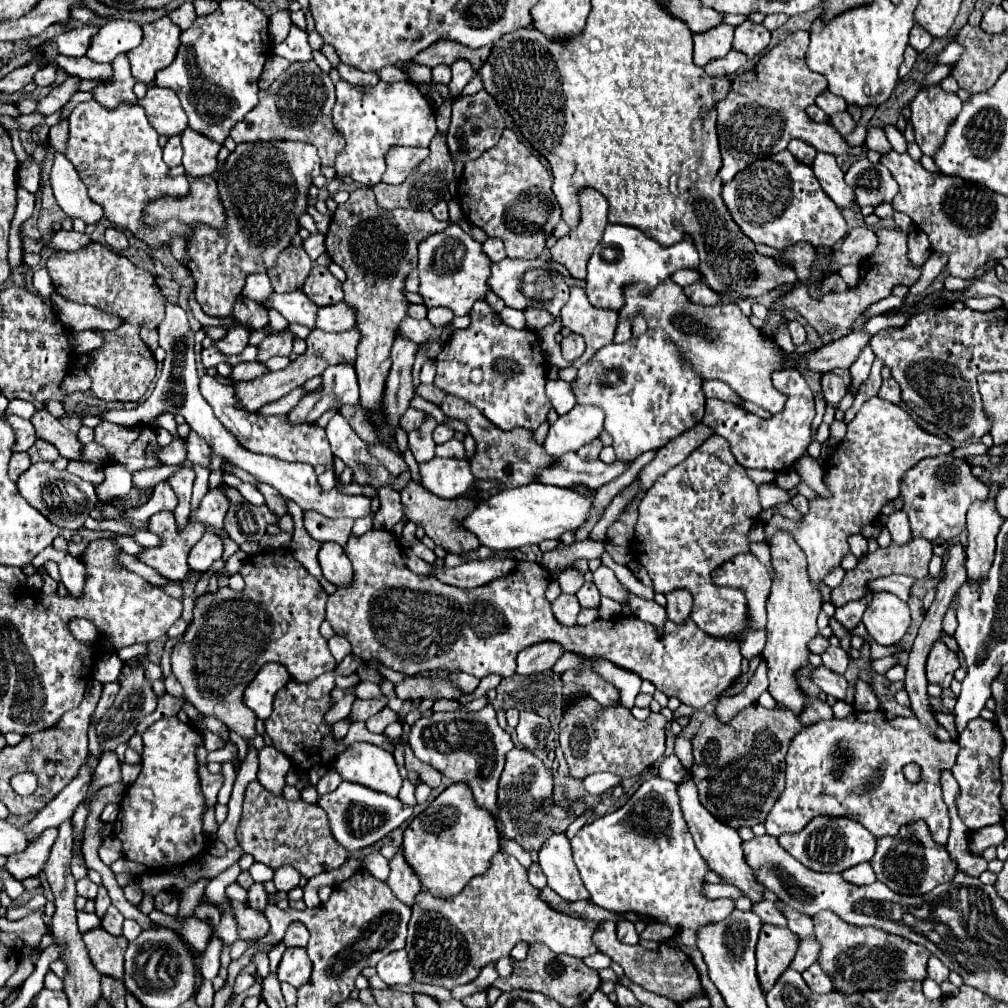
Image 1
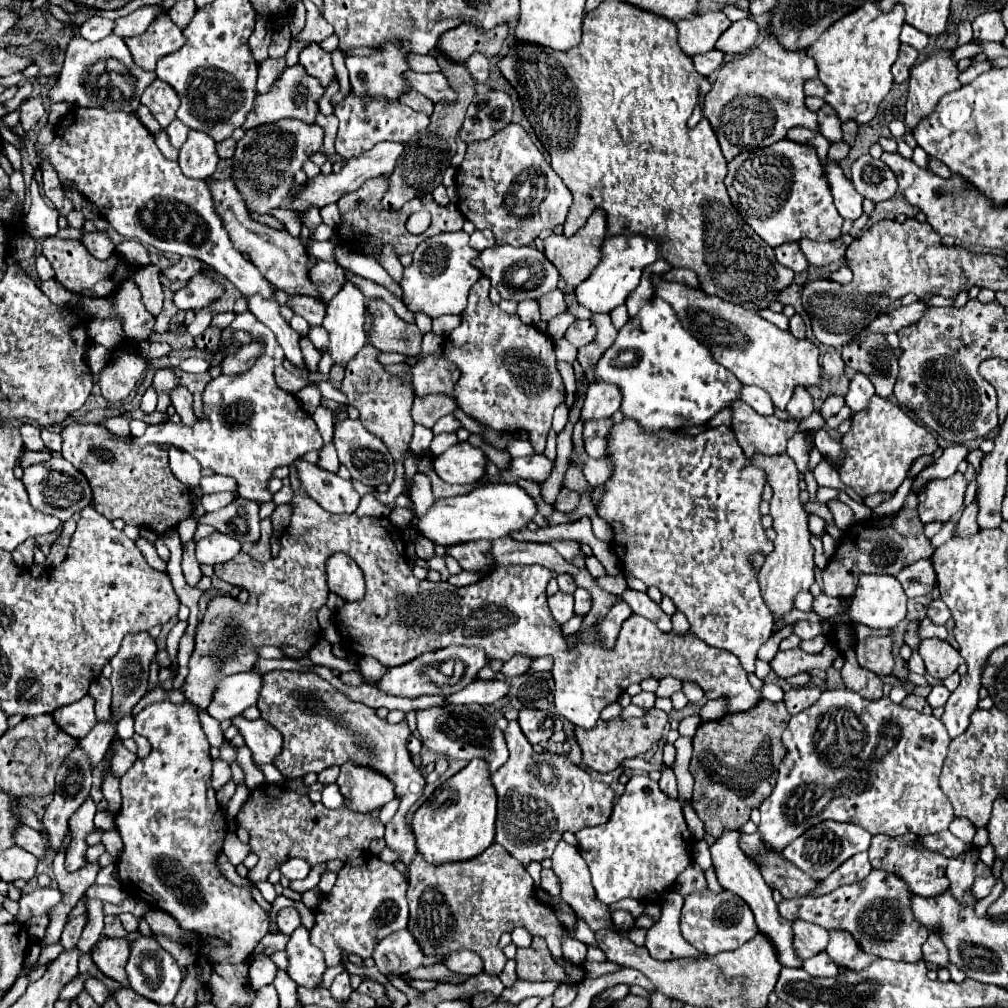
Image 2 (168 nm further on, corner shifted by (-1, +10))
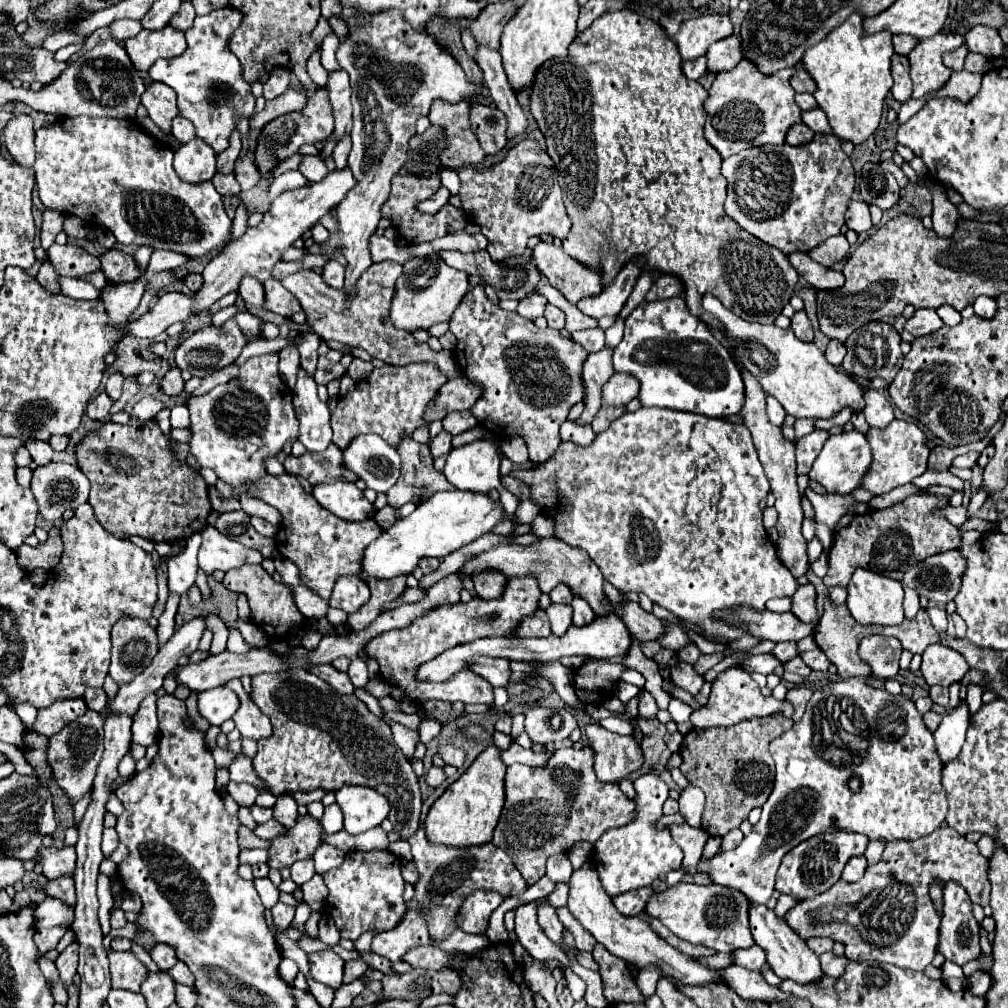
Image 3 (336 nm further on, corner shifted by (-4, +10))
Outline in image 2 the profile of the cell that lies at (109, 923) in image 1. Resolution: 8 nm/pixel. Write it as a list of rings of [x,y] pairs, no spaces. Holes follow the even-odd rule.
[[[105,916],[105,934],[107,936],[115,936],[115,938],[127,936],[127,932],[121,926],[121,920],[117,916]]]

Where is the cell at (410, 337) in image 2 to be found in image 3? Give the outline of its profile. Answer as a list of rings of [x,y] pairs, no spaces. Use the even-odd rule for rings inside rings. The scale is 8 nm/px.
[[[382,262],[382,264],[372,264],[368,270],[364,270],[364,274],[358,278],[356,282],[356,296],[352,300],[348,298],[348,292],[342,288],[332,288],[328,286],[314,270],[302,270],[296,272],[292,276],[286,276],[282,280],[282,284],[298,298],[298,302],[302,304],[302,310],[308,316],[308,324],[312,326],[312,330],[322,338],[322,340],[336,340],[348,346],[358,346],[362,350],[366,350],[372,358],[378,358],[386,364],[396,364],[396,366],[406,366],[406,364],[414,364],[414,362],[436,362],[438,368],[448,376],[448,378],[456,378],[456,374],[460,374],[460,366],[456,366],[456,355],[448,350],[442,352],[434,352],[428,348],[428,344],[418,342],[410,332],[406,330],[398,330],[392,326],[390,322],[390,308],[392,296],[395,293],[396,278],[402,274],[402,266],[396,262]]]

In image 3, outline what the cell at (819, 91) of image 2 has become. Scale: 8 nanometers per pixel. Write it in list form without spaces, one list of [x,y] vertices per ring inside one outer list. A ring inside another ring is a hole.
[[[800,68],[792,78],[790,78],[790,84],[792,84],[792,88],[796,90],[796,92],[814,92],[816,90],[816,82],[812,80],[812,76],[804,70],[804,68]]]

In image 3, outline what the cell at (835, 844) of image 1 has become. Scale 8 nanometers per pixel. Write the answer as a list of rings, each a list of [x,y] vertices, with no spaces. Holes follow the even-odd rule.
[[[828,832],[828,834],[814,836],[810,840],[804,840],[782,858],[782,864],[776,876],[776,890],[780,894],[788,894],[796,898],[796,902],[814,898],[826,892],[828,888],[832,888],[832,884],[840,880],[840,874],[846,862],[852,856],[862,856],[866,846],[868,846],[868,838],[864,834],[852,834],[852,832]]]

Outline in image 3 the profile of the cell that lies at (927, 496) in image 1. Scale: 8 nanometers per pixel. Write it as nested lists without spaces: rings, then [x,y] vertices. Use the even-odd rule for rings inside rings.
[[[946,506],[944,510],[938,510],[938,512],[944,514],[954,526],[962,526],[962,524],[968,520],[968,516],[966,516],[966,508],[964,508],[964,506],[958,506],[958,508]]]

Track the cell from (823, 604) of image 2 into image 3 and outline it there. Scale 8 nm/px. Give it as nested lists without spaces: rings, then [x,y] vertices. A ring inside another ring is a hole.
[[[812,584],[798,586],[796,594],[792,596],[790,612],[802,622],[816,620],[816,592],[814,592]]]

